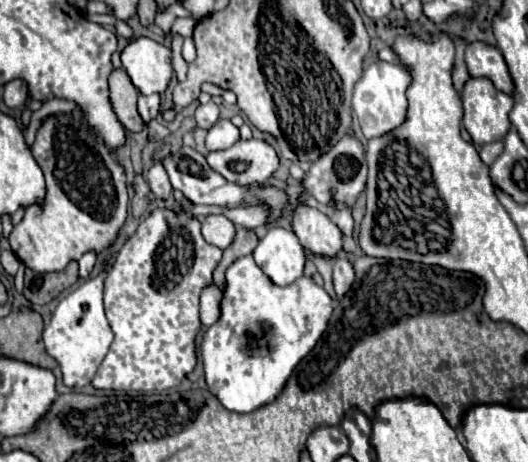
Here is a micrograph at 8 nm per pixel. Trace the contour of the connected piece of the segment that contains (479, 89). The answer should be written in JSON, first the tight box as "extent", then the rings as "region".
{"extent":[461,77,511,145],"region":[[[469,77],[463,85],[461,93],[463,101],[463,127],[469,131],[473,143],[485,145],[493,143],[495,139],[503,139],[511,127],[509,123],[509,111],[511,111],[511,95],[495,89],[495,85],[487,77]]]}

